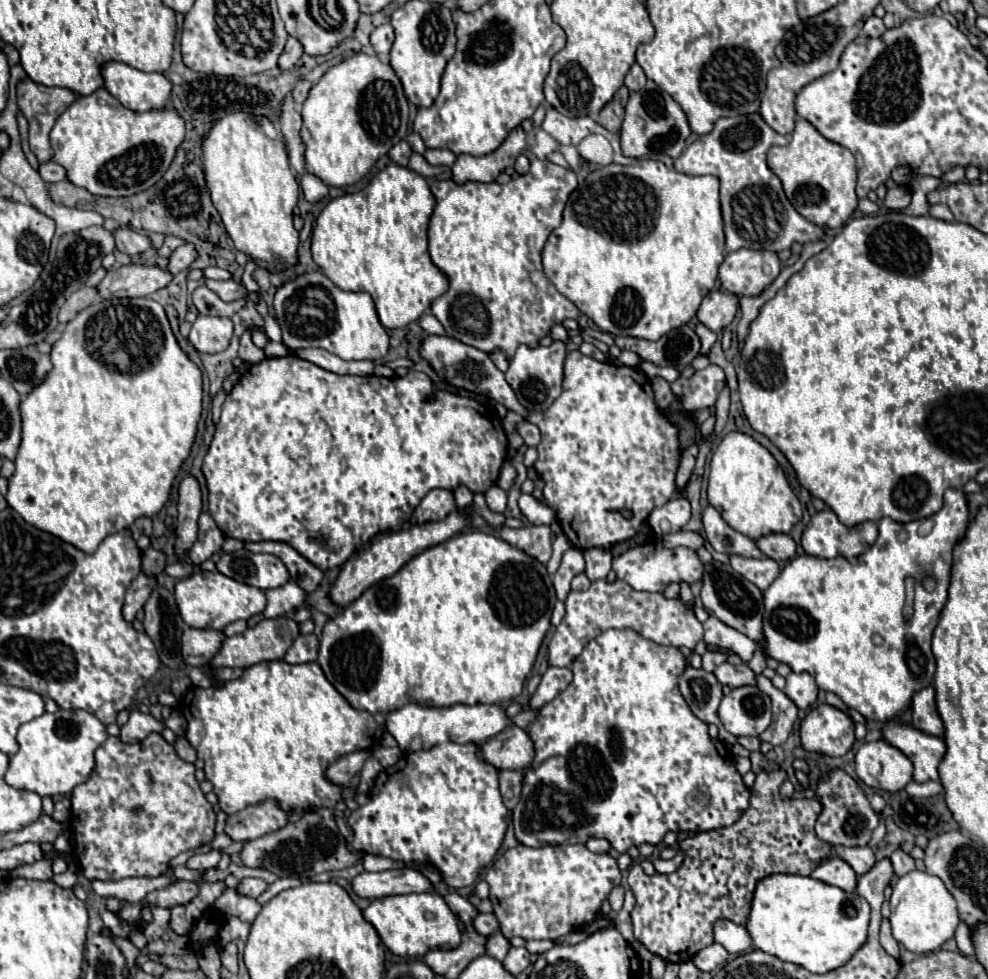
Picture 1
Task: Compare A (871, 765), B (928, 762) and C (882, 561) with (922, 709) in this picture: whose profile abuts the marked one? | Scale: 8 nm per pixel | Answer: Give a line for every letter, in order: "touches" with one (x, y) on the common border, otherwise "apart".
A: apart
B: touches (927, 733)
C: touches (918, 691)

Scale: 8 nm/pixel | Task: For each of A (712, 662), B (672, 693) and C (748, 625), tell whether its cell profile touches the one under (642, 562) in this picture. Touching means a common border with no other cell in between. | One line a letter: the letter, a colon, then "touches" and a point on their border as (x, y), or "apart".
A: apart
B: apart
C: touches (703, 572)

